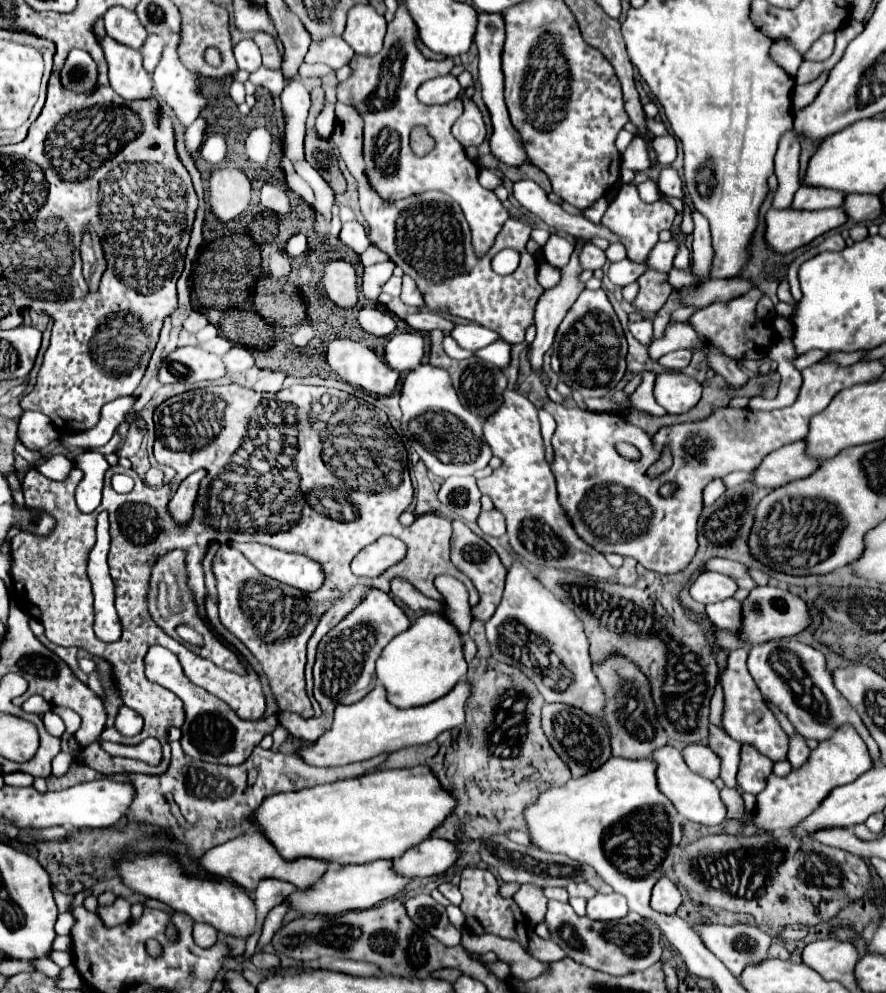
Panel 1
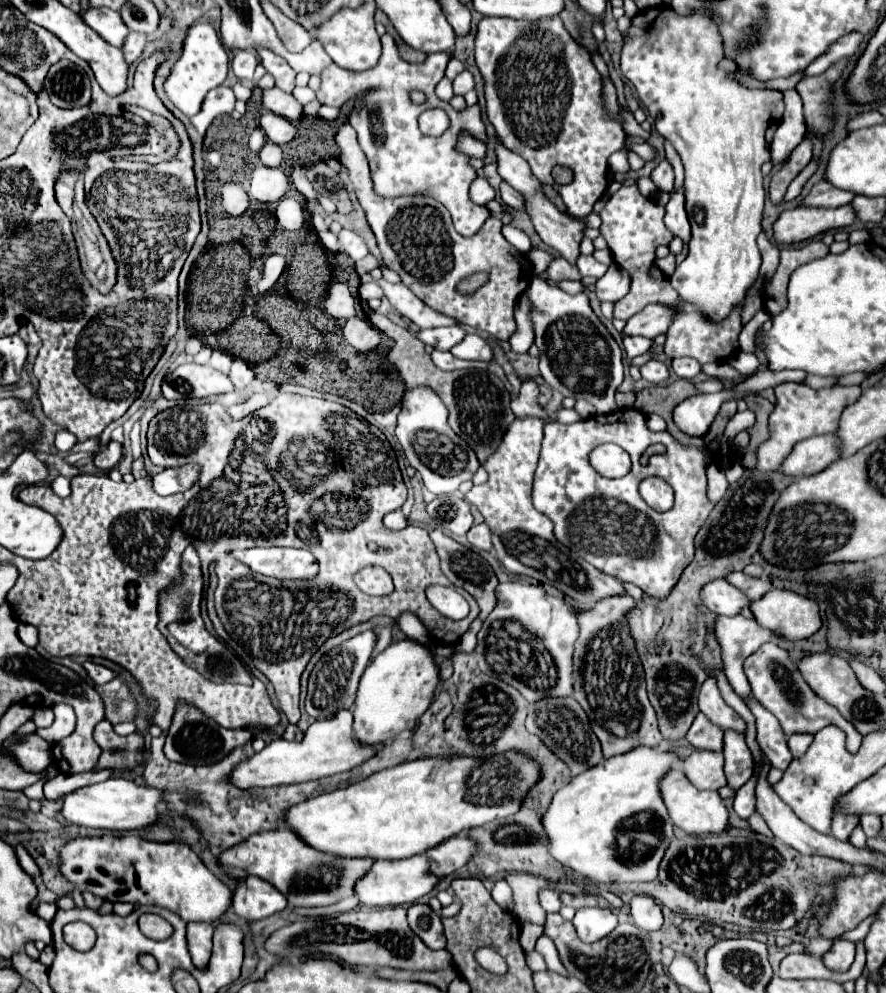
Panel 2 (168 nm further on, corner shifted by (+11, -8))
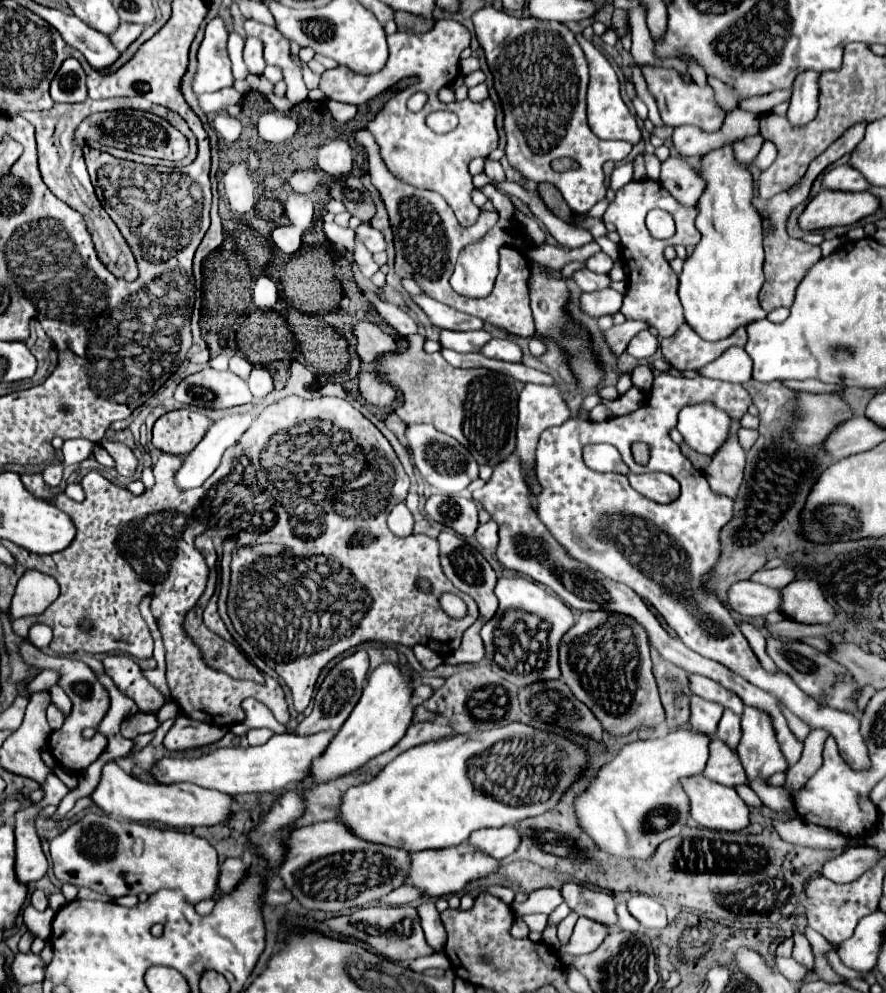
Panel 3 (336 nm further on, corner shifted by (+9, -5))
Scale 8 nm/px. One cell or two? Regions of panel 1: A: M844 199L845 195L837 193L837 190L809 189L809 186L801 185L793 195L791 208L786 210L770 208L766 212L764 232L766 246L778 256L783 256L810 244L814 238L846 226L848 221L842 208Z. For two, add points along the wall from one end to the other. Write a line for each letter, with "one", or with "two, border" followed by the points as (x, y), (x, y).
A: two, border (791, 207), (800, 210), (841, 207)

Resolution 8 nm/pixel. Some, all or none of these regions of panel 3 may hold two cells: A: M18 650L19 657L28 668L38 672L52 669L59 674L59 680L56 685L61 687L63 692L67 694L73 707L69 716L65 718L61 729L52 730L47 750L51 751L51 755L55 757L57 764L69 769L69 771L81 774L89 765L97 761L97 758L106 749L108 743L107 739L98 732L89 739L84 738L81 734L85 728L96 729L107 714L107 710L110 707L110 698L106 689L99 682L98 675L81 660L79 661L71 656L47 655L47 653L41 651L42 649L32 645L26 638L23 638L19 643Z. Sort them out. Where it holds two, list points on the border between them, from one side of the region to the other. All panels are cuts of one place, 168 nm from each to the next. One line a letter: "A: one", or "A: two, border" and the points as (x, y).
A: one

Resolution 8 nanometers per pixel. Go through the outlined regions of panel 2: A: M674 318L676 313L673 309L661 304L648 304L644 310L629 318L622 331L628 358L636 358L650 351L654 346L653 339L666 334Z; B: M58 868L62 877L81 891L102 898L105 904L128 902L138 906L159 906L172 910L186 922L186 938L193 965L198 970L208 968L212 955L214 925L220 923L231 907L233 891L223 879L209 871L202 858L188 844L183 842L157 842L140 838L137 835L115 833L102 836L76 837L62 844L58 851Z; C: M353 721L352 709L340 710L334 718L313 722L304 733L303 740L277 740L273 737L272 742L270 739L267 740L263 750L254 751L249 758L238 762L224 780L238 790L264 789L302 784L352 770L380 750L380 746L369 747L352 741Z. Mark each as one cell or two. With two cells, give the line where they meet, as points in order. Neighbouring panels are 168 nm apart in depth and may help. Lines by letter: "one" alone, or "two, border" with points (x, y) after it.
A: two, border (623, 335), (641, 335), (652, 339)
B: two, border (186, 923), (204, 921), (214, 924)
C: one

